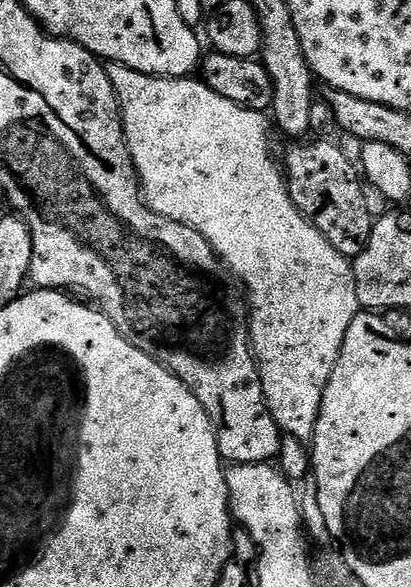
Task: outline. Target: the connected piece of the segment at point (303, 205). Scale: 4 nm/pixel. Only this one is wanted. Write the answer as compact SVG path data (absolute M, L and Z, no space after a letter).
M319 140L316 144L299 142L287 152L285 175L287 189L301 214L311 225L334 246L343 256L354 258L365 250L371 237L373 215L367 205L367 196L363 193L364 181L360 169L338 148L327 140Z

